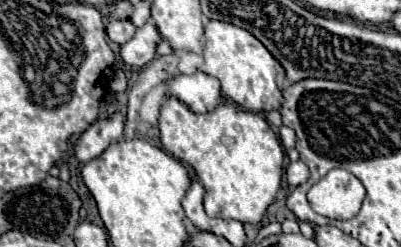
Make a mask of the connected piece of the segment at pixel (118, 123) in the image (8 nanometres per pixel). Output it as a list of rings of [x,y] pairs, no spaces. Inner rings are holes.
[[[115,112],[107,120],[97,120],[79,138],[75,146],[75,156],[79,162],[89,162],[105,152],[111,142],[123,136],[123,115]]]

